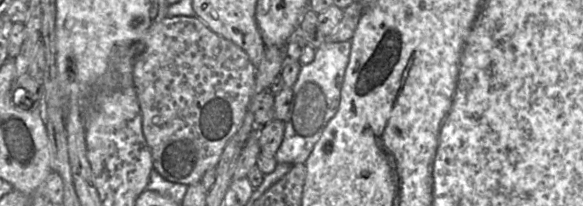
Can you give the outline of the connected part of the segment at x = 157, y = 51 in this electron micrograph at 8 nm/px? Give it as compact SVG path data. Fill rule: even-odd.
M197 16L164 18L146 32L144 45L144 51L134 61L133 84L153 169L170 182L193 185L201 181L207 170L217 166L226 144L242 125L257 68L241 47L213 32Z

